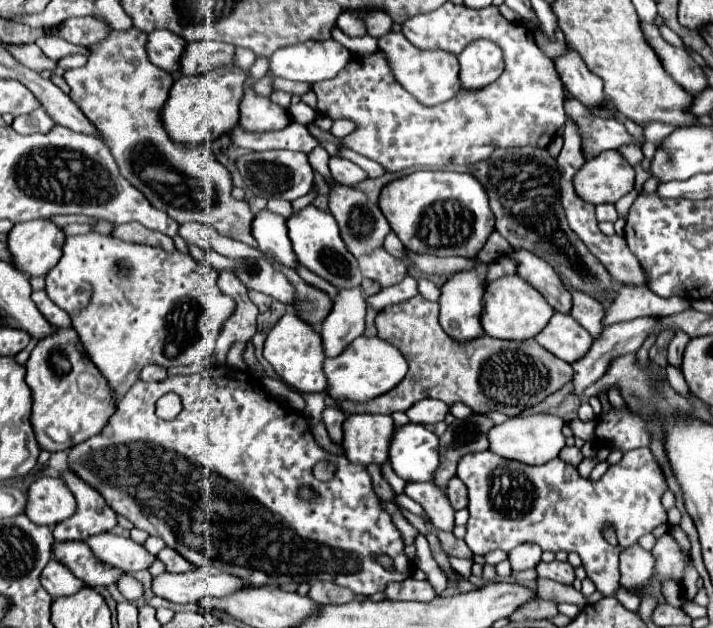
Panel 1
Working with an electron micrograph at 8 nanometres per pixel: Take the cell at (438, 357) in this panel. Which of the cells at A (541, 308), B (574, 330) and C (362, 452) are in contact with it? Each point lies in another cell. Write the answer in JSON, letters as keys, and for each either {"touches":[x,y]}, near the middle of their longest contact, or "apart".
{"A":{"touches":[507,339]},"B":{"touches":[551,352]},"C":{"touches":[369,413]}}

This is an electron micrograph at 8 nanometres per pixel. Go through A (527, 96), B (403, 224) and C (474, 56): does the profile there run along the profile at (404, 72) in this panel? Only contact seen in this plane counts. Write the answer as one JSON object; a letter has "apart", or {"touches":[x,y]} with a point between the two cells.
{"A":{"touches":[409,91]},"B":"apart","C":{"touches":[458,73]}}

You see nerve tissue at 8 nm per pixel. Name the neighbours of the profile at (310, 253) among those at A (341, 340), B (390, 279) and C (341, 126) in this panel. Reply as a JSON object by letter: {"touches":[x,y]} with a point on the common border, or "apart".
{"A":{"touches":[348,288]},"B":{"touches":[359,268]},"C":"apart"}

